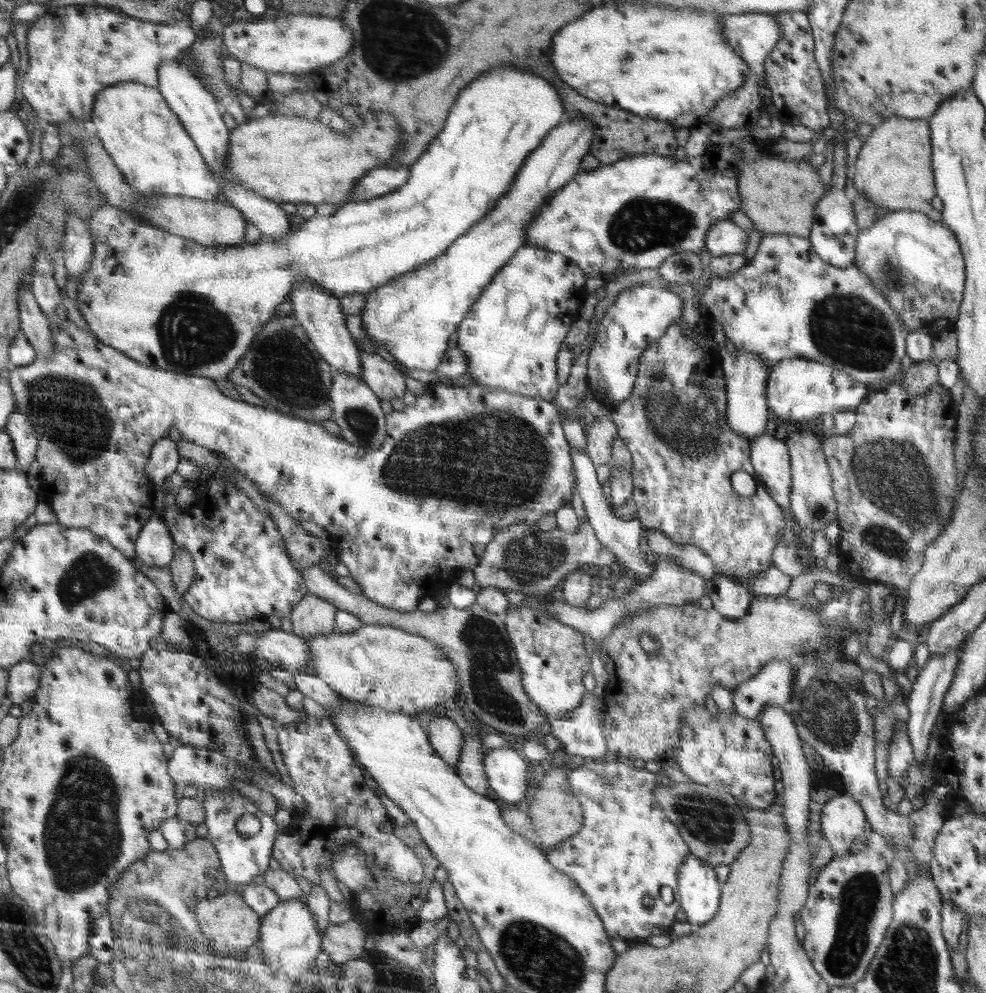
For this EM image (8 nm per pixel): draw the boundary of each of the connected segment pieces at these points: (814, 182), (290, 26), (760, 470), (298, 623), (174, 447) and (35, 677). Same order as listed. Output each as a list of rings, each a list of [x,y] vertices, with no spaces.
[[[740,140],[738,144],[740,144],[741,150],[745,154],[745,159],[739,168],[738,181],[742,201],[741,210],[753,222],[754,229],[766,235],[791,234],[809,238],[812,222],[814,222],[814,207],[818,204],[820,198],[824,196],[824,184],[818,178],[812,164],[806,164],[806,162],[780,162],[778,159],[764,156],[753,159],[756,152],[755,143]]]
[[[302,13],[262,22],[238,21],[225,31],[227,50],[239,62],[267,72],[306,73],[317,67],[340,62],[352,52],[352,36],[342,18],[329,18]]]
[[[766,433],[751,442],[751,462],[757,475],[757,482],[764,484],[789,521],[790,514],[790,448],[782,439]]]
[[[312,593],[306,594],[289,615],[292,632],[303,639],[334,633],[334,614],[336,605],[331,601]]]
[[[168,436],[157,442],[147,468],[154,485],[164,485],[172,474],[176,474],[180,458],[179,442],[171,440]]]
[[[26,660],[14,665],[11,669],[9,698],[15,705],[34,700],[41,687],[43,666]]]

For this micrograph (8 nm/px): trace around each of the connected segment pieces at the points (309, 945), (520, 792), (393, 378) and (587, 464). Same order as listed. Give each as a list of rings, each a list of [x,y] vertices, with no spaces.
[[[298,898],[281,902],[261,917],[259,950],[264,963],[274,972],[297,976],[314,968],[321,950],[321,938],[312,913]]]
[[[488,750],[485,774],[489,778],[491,795],[501,802],[518,802],[528,790],[526,762],[516,750]]]
[[[361,351],[360,374],[380,401],[403,398],[407,391],[405,376],[378,354]]]
[[[574,448],[573,468],[577,474],[577,489],[582,498],[584,509],[586,510],[587,521],[592,525],[596,538],[603,544],[606,550],[614,554],[616,560],[623,562],[630,570],[634,570],[637,581],[644,581],[654,572],[654,565],[648,565],[645,559],[643,546],[645,529],[643,524],[637,519],[622,521],[616,517],[614,507],[602,493],[602,487],[598,483],[596,467],[591,461],[591,457],[581,448]]]

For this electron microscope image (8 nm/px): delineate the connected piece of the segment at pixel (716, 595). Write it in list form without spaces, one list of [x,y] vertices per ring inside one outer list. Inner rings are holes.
[[[714,575],[706,581],[706,588],[706,594],[713,602],[713,609],[722,613],[722,616],[725,616],[727,619],[742,618],[748,612],[753,592],[736,583],[733,577],[728,575]]]

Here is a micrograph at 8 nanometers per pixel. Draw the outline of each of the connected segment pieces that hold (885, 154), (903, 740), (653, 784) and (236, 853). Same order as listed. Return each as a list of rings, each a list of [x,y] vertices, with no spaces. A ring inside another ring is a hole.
[[[893,117],[885,119],[873,128],[872,134],[867,137],[861,147],[855,163],[856,173],[853,176],[855,189],[860,195],[866,195],[875,205],[887,206],[889,210],[910,209],[925,213],[932,220],[943,222],[940,211],[932,210],[930,200],[934,198],[934,177],[932,176],[933,160],[930,160],[930,128],[927,119],[907,119]]]
[[[896,720],[894,724],[894,736],[890,744],[890,756],[887,760],[888,778],[893,778],[899,784],[905,782],[909,767],[914,764],[914,750],[905,722]]]
[[[606,758],[606,759],[590,759],[590,760],[579,760],[576,765],[571,768],[569,773],[569,784],[570,789],[573,790],[573,794],[579,801],[581,801],[581,809],[584,813],[584,826],[577,832],[576,835],[570,839],[566,839],[562,844],[554,847],[554,850],[545,851],[547,858],[562,872],[568,873],[570,877],[576,880],[576,883],[583,889],[588,895],[593,908],[596,909],[601,920],[604,921],[604,927],[608,931],[608,935],[613,939],[624,939],[628,941],[645,941],[650,936],[658,936],[658,934],[670,934],[670,928],[674,924],[674,918],[676,918],[676,912],[678,912],[678,902],[680,902],[681,896],[679,894],[679,884],[677,883],[678,875],[680,874],[681,864],[685,863],[686,857],[689,856],[689,846],[686,845],[686,841],[680,836],[678,829],[670,822],[668,814],[662,810],[659,802],[656,800],[652,791],[658,786],[664,786],[668,781],[664,778],[662,773],[657,775],[652,772],[648,772],[646,769],[638,769],[634,766],[628,766],[618,761],[617,758]],[[662,886],[670,886],[673,890],[674,900],[670,904],[665,904],[660,898],[660,888]],[[644,896],[651,896],[654,901],[652,909],[646,909],[644,907],[642,898]]]
[[[207,792],[203,793],[203,798],[207,814],[205,824],[209,827],[208,837],[217,846],[218,853],[221,854],[227,880],[240,887],[253,883],[254,876],[263,875],[268,871],[272,844],[274,844],[276,832],[278,832],[274,818],[270,814],[260,811],[256,804],[247,797],[234,794],[234,792]],[[246,812],[254,814],[261,822],[260,831],[253,836],[242,836],[238,833],[238,818]]]

